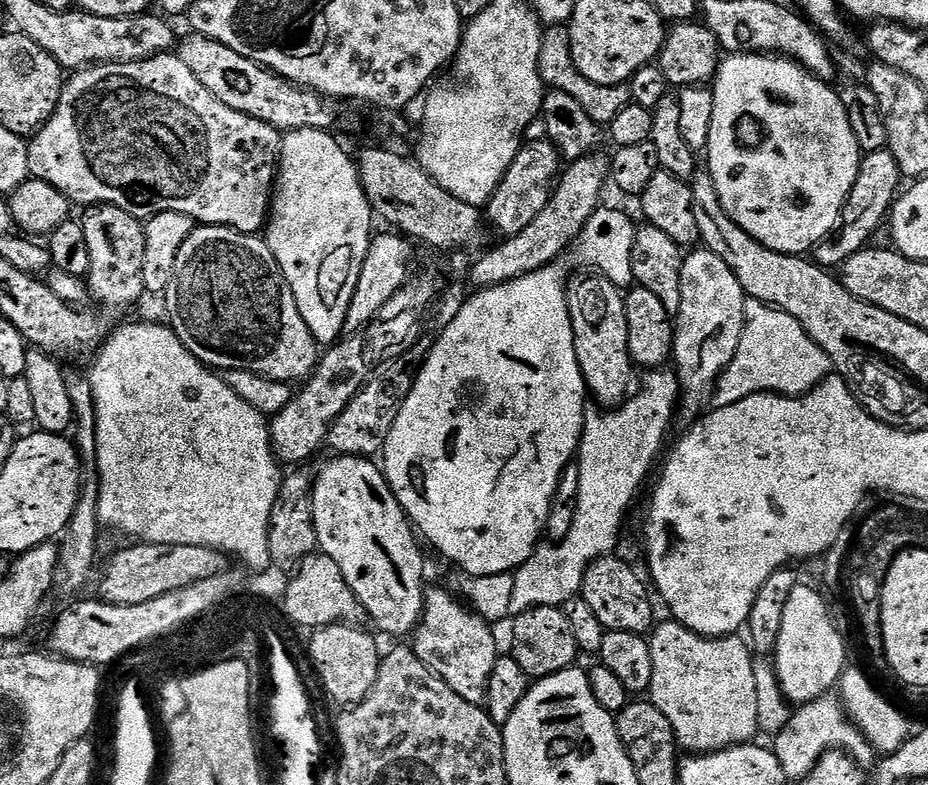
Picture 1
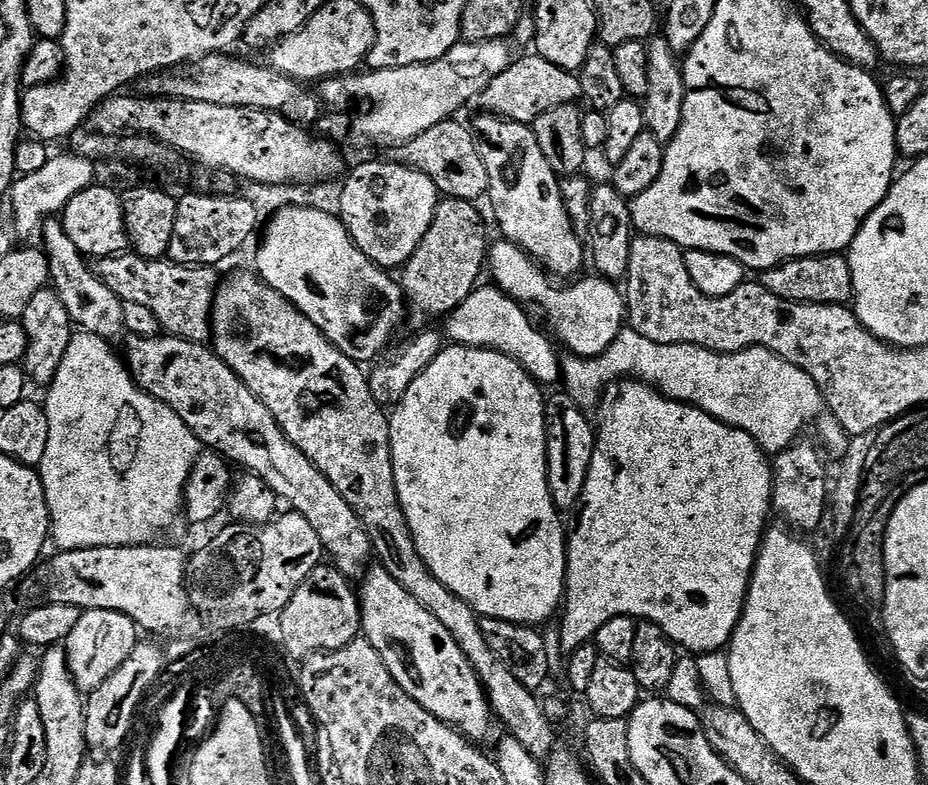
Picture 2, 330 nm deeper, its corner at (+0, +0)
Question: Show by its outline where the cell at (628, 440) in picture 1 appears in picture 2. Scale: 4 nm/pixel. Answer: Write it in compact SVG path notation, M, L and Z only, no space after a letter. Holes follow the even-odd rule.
M628 326L602 354L568 354L562 360L563 383L568 383L567 391L577 398L594 395L603 384L612 386L626 379L653 385L669 400L692 404L715 420L750 434L765 454L781 452L797 443L800 431L815 420L820 431L819 443L829 453L844 454L848 449L850 437L835 416L826 414L824 395L814 378L765 348L715 352L693 344L650 342L650 338L642 338L642 334Z

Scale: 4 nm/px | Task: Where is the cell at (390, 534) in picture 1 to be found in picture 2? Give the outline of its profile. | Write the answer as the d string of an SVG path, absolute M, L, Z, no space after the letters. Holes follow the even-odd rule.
M372 566L365 571L359 585L360 627L363 639L369 640L378 650L386 670L434 718L450 724L473 742L484 742L492 732L494 713L480 685L474 666L462 654L458 642L450 638L450 630L430 614L382 566Z

